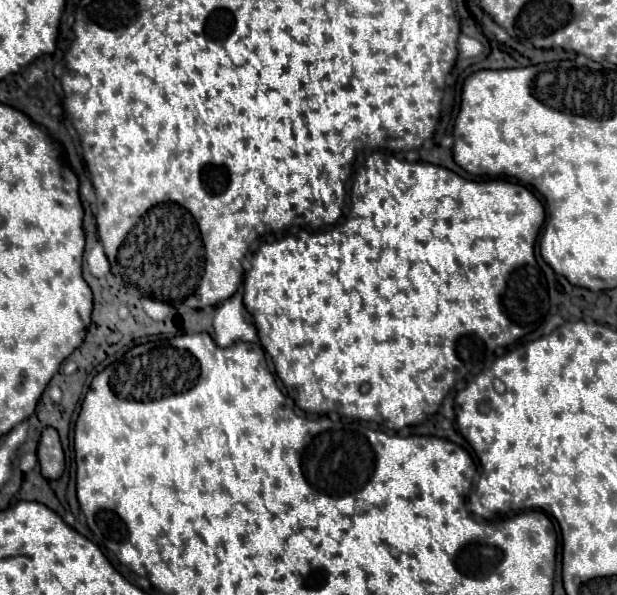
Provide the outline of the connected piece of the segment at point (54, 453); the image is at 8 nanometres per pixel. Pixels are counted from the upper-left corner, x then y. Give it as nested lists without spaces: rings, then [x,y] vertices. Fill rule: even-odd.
[[[46,428],[42,432],[38,444],[38,462],[42,468],[42,476],[46,480],[56,480],[64,472],[64,452],[62,452],[58,432],[54,428]]]

